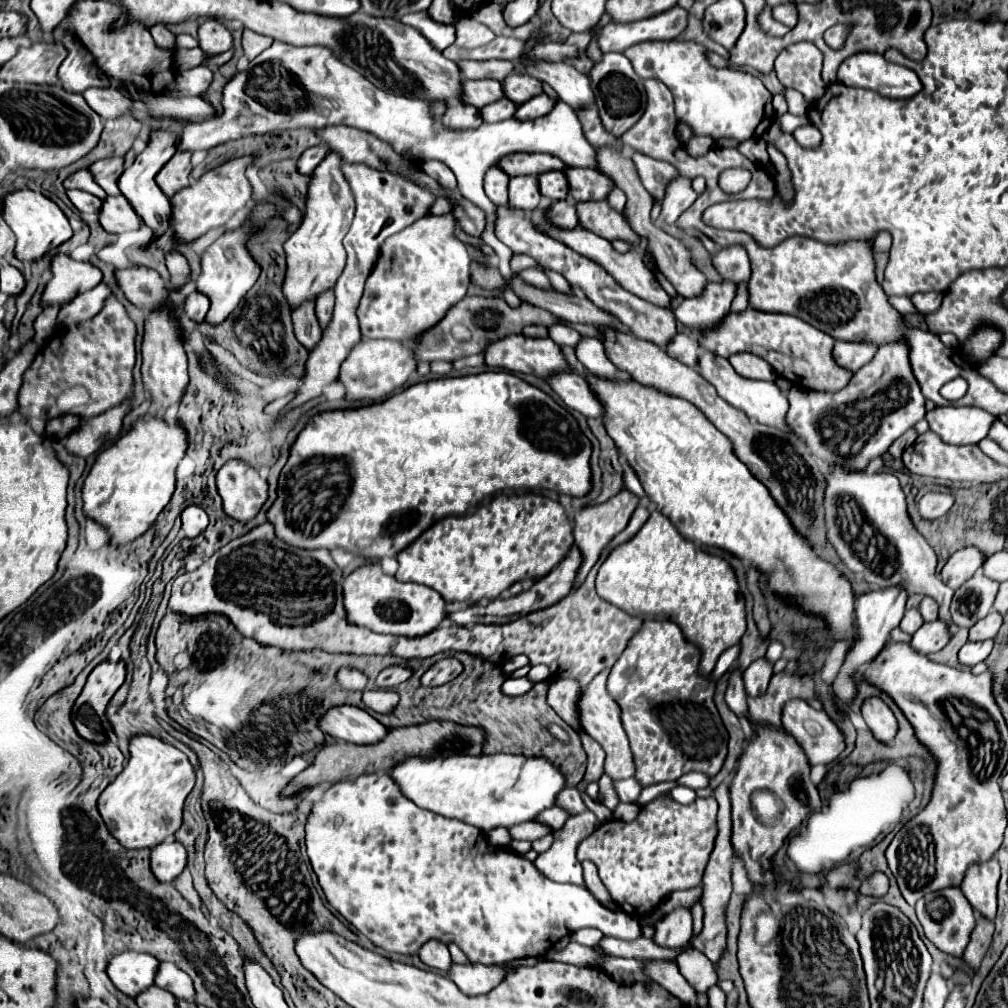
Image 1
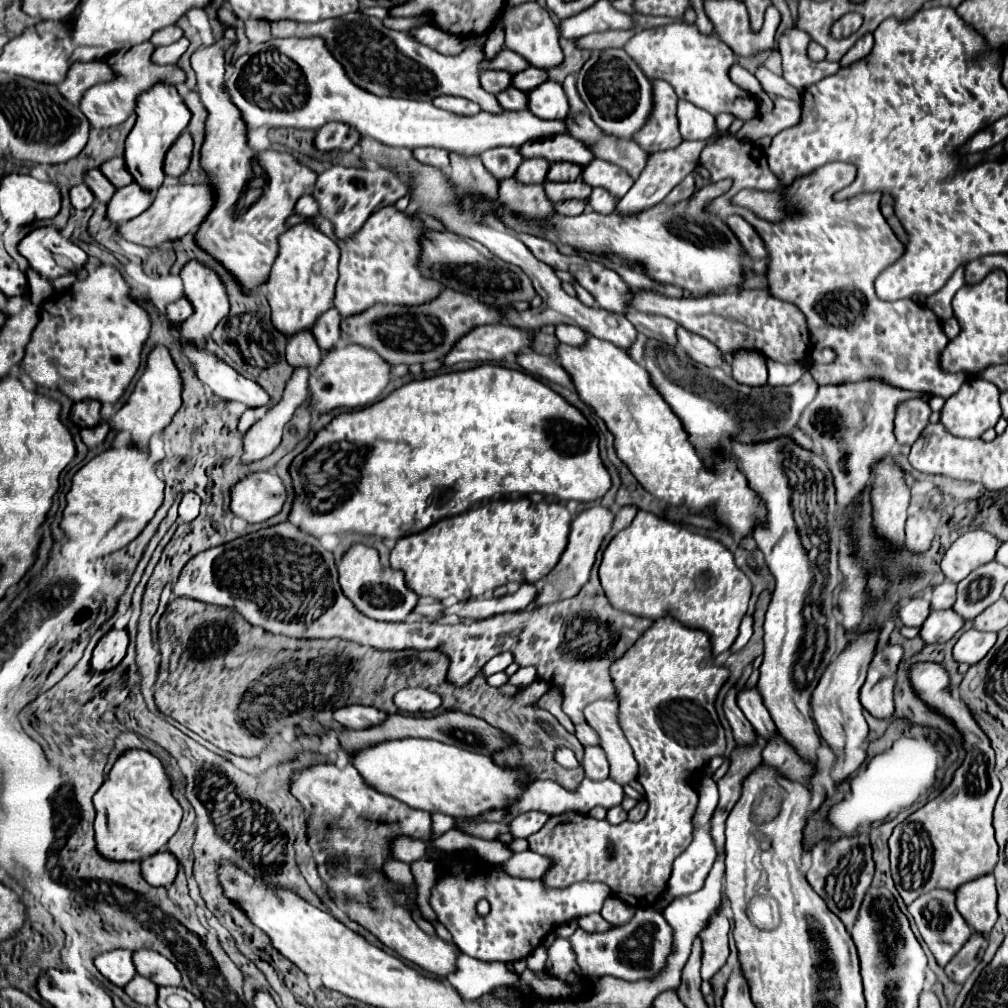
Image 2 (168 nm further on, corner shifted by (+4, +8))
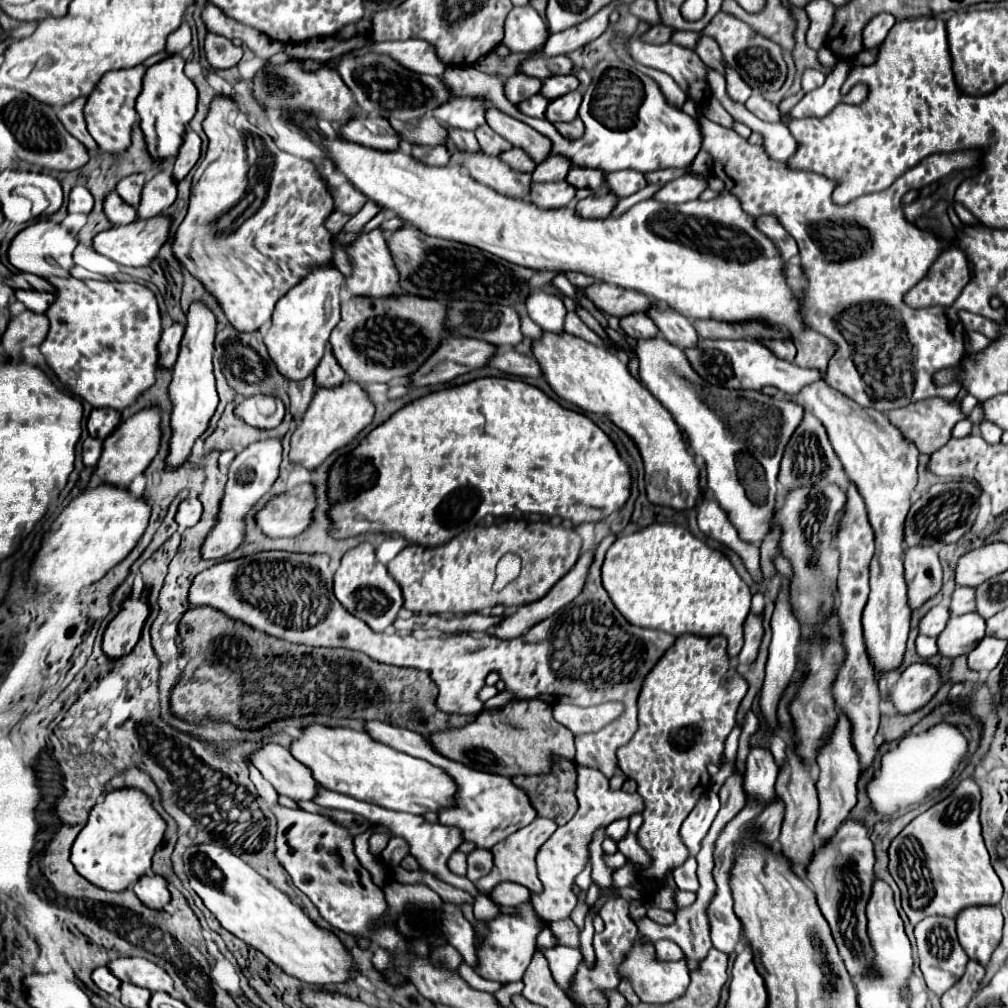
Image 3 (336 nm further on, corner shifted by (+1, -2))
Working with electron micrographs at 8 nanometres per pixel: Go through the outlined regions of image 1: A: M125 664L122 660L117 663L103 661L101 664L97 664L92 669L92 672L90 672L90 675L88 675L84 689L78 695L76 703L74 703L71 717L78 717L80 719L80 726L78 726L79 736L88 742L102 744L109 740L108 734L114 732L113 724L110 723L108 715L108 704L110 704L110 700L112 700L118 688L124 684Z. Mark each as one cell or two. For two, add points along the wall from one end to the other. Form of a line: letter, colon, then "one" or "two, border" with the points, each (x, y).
A: one

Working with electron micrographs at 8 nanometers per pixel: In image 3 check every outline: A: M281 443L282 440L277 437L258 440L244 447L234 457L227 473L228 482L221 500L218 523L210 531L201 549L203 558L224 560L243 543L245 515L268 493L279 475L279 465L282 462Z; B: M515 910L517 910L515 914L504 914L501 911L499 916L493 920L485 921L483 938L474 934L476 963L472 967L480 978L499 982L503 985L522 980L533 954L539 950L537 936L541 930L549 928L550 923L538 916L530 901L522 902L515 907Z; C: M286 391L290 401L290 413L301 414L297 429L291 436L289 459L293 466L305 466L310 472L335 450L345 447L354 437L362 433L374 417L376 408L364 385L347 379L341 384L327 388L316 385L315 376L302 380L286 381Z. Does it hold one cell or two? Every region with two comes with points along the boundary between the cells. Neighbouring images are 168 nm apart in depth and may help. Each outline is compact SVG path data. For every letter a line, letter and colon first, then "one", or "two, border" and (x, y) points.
A: one
B: one
C: two, border (316, 385), (310, 402), (302, 414)

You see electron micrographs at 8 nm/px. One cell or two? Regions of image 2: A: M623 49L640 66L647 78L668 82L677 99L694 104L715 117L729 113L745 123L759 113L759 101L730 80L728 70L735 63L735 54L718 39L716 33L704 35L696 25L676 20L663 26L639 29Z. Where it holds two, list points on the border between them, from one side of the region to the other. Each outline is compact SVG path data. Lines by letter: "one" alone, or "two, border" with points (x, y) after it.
A: one

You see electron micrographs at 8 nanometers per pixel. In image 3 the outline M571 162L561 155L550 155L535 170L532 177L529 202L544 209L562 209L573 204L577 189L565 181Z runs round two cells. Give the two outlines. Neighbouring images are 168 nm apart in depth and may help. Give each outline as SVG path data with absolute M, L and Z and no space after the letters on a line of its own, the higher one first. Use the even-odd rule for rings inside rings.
M550 155L540 164L536 164L535 170L532 170L530 174L532 182L562 182L565 181L565 177L571 168L571 162L566 161L563 156Z
M567 181L532 182L528 201L539 208L562 209L567 207L567 205L573 204L576 194L577 189L568 184Z

